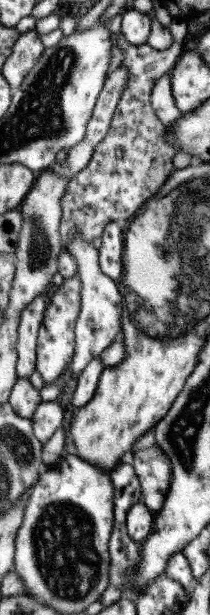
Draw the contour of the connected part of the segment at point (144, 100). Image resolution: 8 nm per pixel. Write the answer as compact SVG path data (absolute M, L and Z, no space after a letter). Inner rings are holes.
M172 20L167 26L172 42L165 51L155 51L147 45L134 46L127 43L119 32L117 47L123 57L120 66L128 71L128 80L117 100L106 134L95 144L87 165L68 180L59 200L61 219L58 232L62 249L77 232L89 242L101 235L107 223L129 221L133 212L151 199L175 170L171 157L177 151L164 141L165 128L150 106L150 91L157 79L168 75L178 61L187 25L187 20Z

